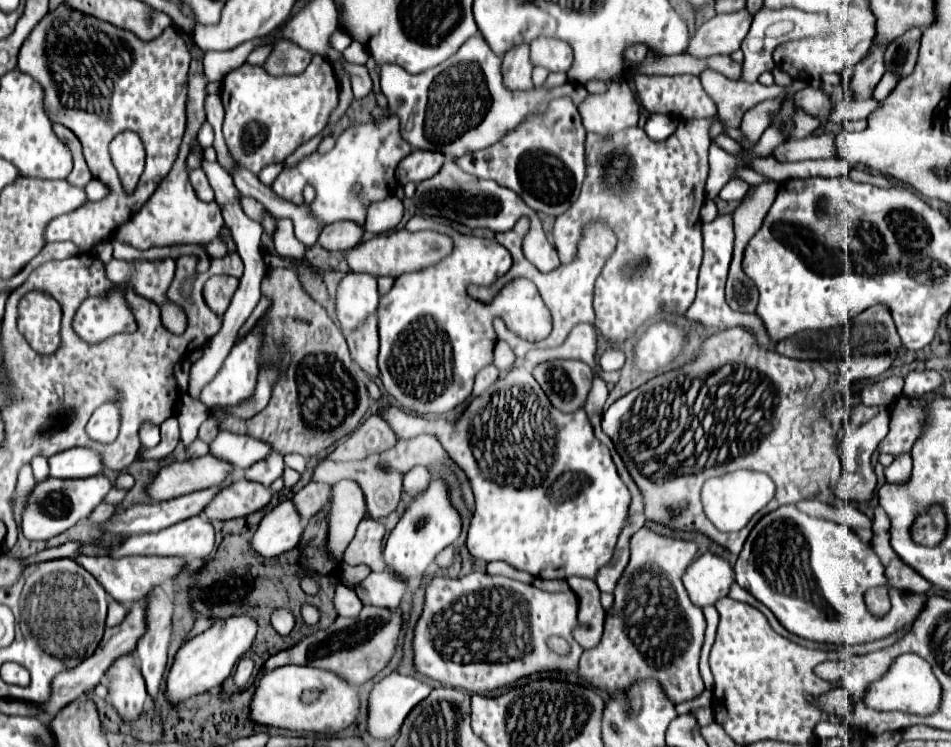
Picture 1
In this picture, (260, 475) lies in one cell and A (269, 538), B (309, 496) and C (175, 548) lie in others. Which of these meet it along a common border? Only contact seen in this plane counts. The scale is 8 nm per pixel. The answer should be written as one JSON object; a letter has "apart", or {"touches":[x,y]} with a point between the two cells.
{"A":"apart","B":"apart","C":"apart"}

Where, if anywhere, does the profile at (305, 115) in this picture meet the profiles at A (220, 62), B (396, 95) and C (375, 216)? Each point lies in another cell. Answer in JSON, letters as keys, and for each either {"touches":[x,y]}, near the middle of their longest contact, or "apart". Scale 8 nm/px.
{"A":{"touches":[232,70]},"B":"apart","C":"apart"}

